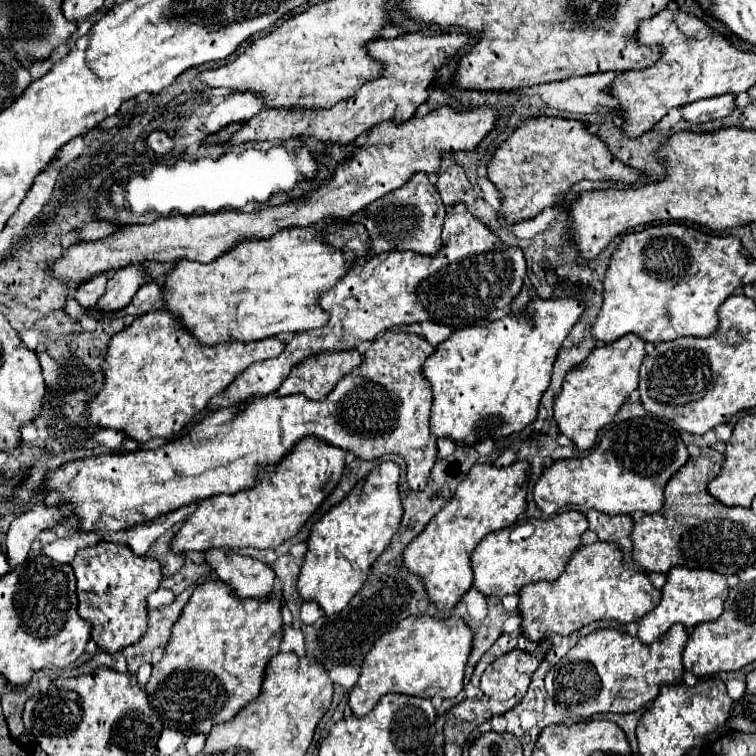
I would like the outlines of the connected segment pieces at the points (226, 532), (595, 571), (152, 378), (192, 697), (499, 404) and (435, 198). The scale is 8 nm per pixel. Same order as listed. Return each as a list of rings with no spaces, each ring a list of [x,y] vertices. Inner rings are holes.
[[[303,437],[293,449],[277,463],[273,469],[259,469],[259,481],[251,489],[245,489],[235,495],[215,495],[197,503],[197,509],[183,521],[179,531],[171,541],[173,553],[189,553],[189,551],[209,551],[209,549],[273,549],[283,541],[297,535],[301,525],[311,517],[313,511],[323,503],[323,499],[335,489],[339,477],[345,467],[345,451],[335,445],[325,445],[325,441],[317,441],[315,437]]]
[[[593,543],[583,545],[573,551],[567,569],[553,583],[529,583],[519,591],[519,615],[523,637],[539,643],[545,633],[571,635],[577,629],[593,621],[615,621],[619,625],[637,623],[645,613],[661,601],[661,591],[657,591],[647,573],[625,569],[621,563],[623,555],[613,543]]]
[[[161,309],[161,311],[151,311],[151,313],[145,313],[145,315],[137,317],[129,327],[125,327],[121,333],[117,333],[117,335],[111,337],[111,343],[107,345],[107,351],[105,351],[105,355],[103,355],[103,373],[105,373],[105,381],[103,381],[99,393],[97,393],[91,401],[87,401],[87,407],[85,407],[85,419],[87,419],[87,421],[91,421],[93,425],[103,427],[103,429],[121,431],[121,433],[125,433],[129,439],[133,439],[133,441],[137,441],[137,443],[145,443],[145,441],[149,441],[149,439],[153,439],[153,437],[165,437],[165,439],[169,439],[169,437],[173,437],[175,433],[179,433],[197,413],[201,413],[201,411],[207,407],[209,399],[215,397],[215,395],[219,395],[243,369],[247,369],[249,365],[253,365],[253,363],[257,363],[257,361],[265,361],[265,359],[277,357],[277,355],[283,351],[283,345],[285,345],[283,341],[279,341],[279,339],[275,339],[275,337],[269,337],[269,339],[261,339],[261,341],[251,341],[249,345],[247,345],[247,343],[241,343],[241,341],[231,341],[231,343],[219,343],[217,347],[201,347],[201,345],[197,345],[197,343],[193,341],[193,337],[191,337],[187,331],[183,331],[183,329],[179,329],[175,323],[167,323],[167,321],[175,321],[175,319],[171,317],[169,311],[163,311],[163,309]]]
[[[217,581],[201,583],[185,605],[185,613],[173,625],[173,633],[165,647],[163,657],[153,663],[153,673],[145,685],[149,705],[157,709],[163,727],[177,729],[183,735],[209,733],[215,723],[229,721],[237,711],[241,711],[249,701],[253,701],[263,683],[265,667],[273,655],[279,653],[283,639],[281,621],[281,601],[273,599],[239,599],[231,589]]]
[[[533,299],[523,315],[507,315],[487,327],[475,325],[461,331],[453,331],[449,339],[435,347],[435,353],[423,363],[423,377],[433,389],[431,407],[431,435],[435,439],[449,437],[457,445],[473,447],[483,439],[499,441],[507,435],[519,432],[533,423],[537,417],[539,401],[549,387],[551,369],[557,351],[577,319],[583,313],[583,303],[577,299]]]
[[[415,173],[401,189],[387,193],[373,205],[353,215],[349,221],[365,225],[371,237],[371,253],[383,251],[413,251],[421,255],[433,255],[441,249],[441,227],[445,221],[445,205],[437,193],[437,187],[425,173]]]

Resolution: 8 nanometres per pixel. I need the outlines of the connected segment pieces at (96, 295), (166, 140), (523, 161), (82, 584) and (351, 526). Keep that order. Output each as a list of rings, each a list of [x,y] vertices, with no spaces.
[[[97,275],[93,279],[89,279],[87,283],[83,283],[73,297],[83,305],[83,307],[93,307],[97,305],[97,301],[101,299],[101,295],[105,293],[105,285],[107,285],[107,275]]]
[[[153,131],[147,137],[147,145],[155,151],[155,153],[167,153],[173,147],[171,137],[165,131]]]
[[[531,117],[517,125],[517,129],[503,141],[497,151],[493,153],[489,165],[487,165],[487,177],[497,187],[501,197],[501,217],[507,225],[513,225],[523,219],[531,219],[539,215],[545,207],[553,207],[559,201],[559,195],[565,197],[565,193],[573,187],[573,183],[581,179],[613,179],[621,181],[625,185],[635,183],[641,179],[641,173],[623,165],[619,159],[615,159],[607,147],[587,131],[587,127],[581,121],[573,119],[559,119],[559,117]]]
[[[101,541],[95,547],[89,549],[81,549],[77,551],[75,559],[71,561],[73,573],[77,577],[77,599],[79,599],[79,607],[77,613],[91,623],[91,639],[105,649],[107,653],[117,653],[133,643],[137,643],[145,633],[147,633],[147,595],[155,589],[159,589],[163,573],[161,573],[161,565],[159,561],[151,559],[151,557],[137,557],[127,545],[119,545],[119,543],[107,543]]]
[[[391,461],[381,463],[365,479],[361,479],[341,503],[331,507],[313,525],[307,539],[307,553],[297,577],[297,593],[303,601],[315,601],[327,617],[339,613],[361,589],[369,567],[385,551],[393,533],[399,529],[403,509],[397,493],[397,481],[399,467]]]

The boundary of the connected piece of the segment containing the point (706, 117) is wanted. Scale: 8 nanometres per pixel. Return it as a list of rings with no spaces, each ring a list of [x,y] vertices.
[[[721,95],[721,97],[713,97],[713,99],[701,99],[695,103],[689,103],[683,107],[683,119],[691,121],[695,125],[705,123],[705,121],[715,121],[721,117],[731,115],[737,109],[735,105],[735,95]]]

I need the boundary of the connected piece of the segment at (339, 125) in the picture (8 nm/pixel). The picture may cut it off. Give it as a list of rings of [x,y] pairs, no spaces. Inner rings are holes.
[[[409,33],[395,39],[371,41],[367,53],[383,65],[383,71],[377,79],[365,83],[353,97],[337,103],[331,109],[323,111],[297,111],[297,109],[265,109],[253,119],[241,123],[241,129],[233,133],[233,145],[245,145],[251,141],[265,139],[297,139],[297,137],[315,137],[325,145],[351,143],[355,137],[369,131],[381,121],[409,121],[415,115],[415,109],[425,103],[429,95],[429,85],[437,69],[457,53],[469,41],[467,35],[457,33]]]

